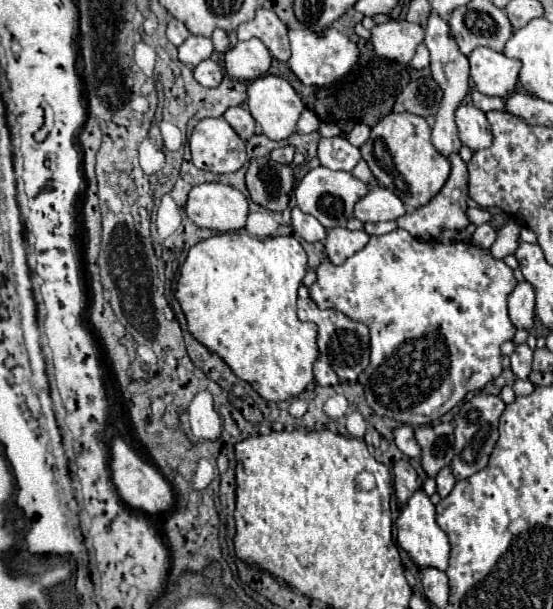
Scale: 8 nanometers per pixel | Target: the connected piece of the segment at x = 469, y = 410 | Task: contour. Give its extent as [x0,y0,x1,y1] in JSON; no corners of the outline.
[451,391,505,479]

